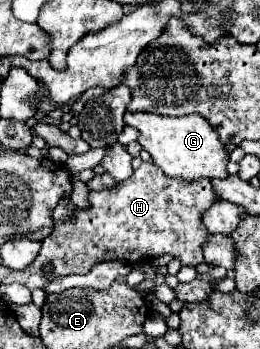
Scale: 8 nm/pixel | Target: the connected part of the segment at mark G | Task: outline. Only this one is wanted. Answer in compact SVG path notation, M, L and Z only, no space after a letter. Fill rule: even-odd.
M126 113L126 125L132 125L140 131L138 143L150 153L152 161L174 179L198 181L198 179L222 179L228 177L226 163L230 161L228 151L220 143L216 131L200 115L184 117L166 117L156 113Z

